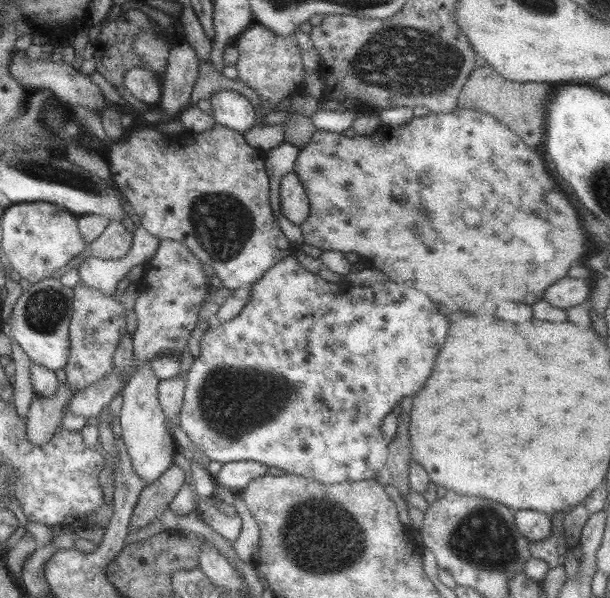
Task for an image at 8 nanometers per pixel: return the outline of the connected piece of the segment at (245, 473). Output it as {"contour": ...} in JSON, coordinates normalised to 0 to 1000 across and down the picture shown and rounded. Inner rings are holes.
{"contour":[[[413,769],[364,774],[362,784],[349,796],[349,809],[387,824],[398,819],[415,799],[434,793],[438,781],[434,776],[425,776]]]}

